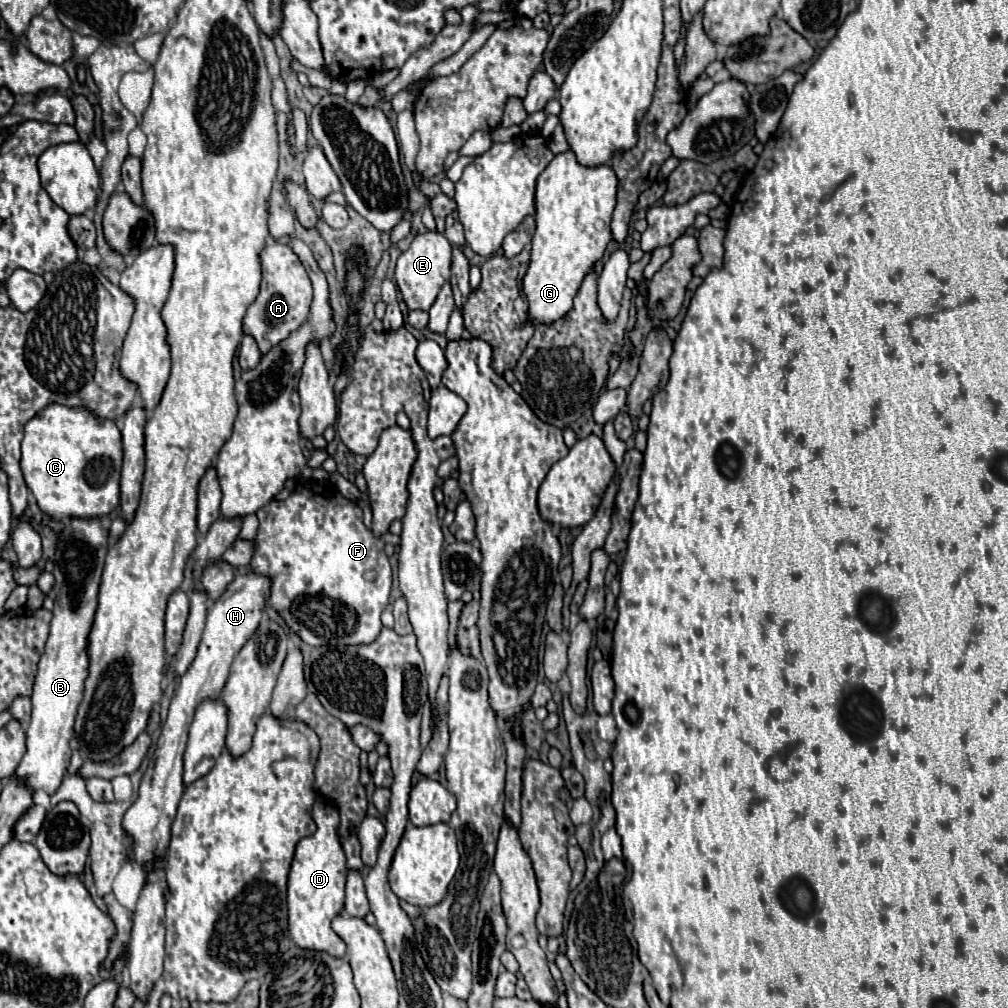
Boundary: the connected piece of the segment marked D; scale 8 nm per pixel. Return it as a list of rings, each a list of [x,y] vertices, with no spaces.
[[[316,796],[312,818],[316,822],[316,832],[302,842],[298,842],[292,868],[288,874],[288,928],[292,940],[300,948],[324,950],[332,956],[344,956],[346,944],[332,930],[330,922],[344,908],[344,884],[346,884],[346,856],[338,834],[338,806],[328,798]]]

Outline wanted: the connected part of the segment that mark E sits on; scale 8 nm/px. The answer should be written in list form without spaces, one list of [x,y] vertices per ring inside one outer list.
[[[438,230],[418,232],[396,264],[396,284],[408,310],[430,310],[440,288],[450,278],[450,242]]]

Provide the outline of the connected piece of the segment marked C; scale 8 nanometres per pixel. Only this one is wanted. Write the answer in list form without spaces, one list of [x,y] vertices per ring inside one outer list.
[[[50,404],[36,414],[24,428],[20,466],[38,508],[54,522],[70,518],[102,518],[120,504],[120,430],[114,420],[94,418],[84,408]]]

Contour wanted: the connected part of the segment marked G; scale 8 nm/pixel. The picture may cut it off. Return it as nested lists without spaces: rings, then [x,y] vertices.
[[[572,150],[556,154],[546,170],[538,176],[536,184],[536,230],[532,236],[532,258],[524,276],[524,294],[530,304],[532,322],[554,322],[572,310],[572,298],[576,296],[582,278],[602,258],[608,242],[612,240],[612,210],[616,204],[618,178],[608,164],[582,166]]]

